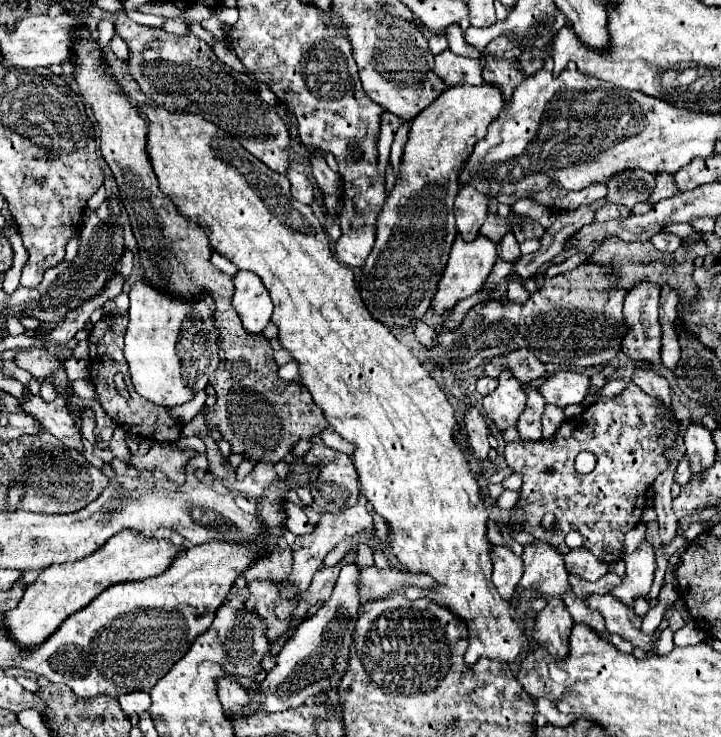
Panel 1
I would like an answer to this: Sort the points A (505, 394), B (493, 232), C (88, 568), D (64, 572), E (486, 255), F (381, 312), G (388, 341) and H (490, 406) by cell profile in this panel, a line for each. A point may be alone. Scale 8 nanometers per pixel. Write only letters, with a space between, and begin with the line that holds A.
A H
B
C D
E
F
G

